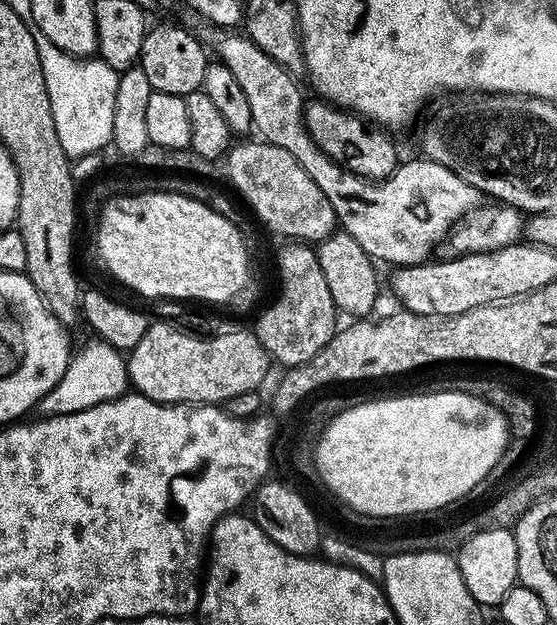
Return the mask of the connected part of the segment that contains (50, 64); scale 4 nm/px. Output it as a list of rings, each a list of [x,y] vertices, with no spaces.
[[[35,33],[35,42],[37,55],[41,55],[49,103],[53,107],[57,139],[61,139],[61,147],[68,158],[76,159],[108,148],[113,135],[113,103],[117,103],[119,73],[104,61],[75,57],[61,51],[61,47],[45,39],[43,33]]]

